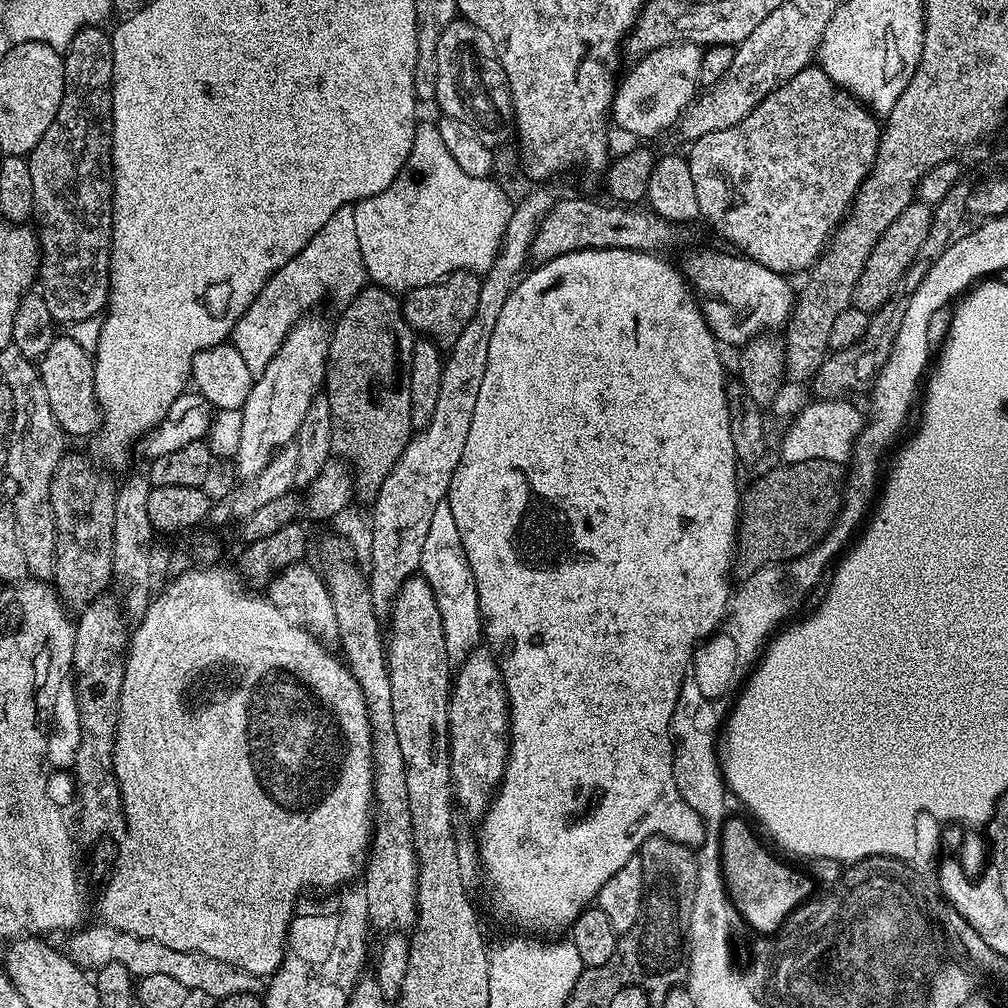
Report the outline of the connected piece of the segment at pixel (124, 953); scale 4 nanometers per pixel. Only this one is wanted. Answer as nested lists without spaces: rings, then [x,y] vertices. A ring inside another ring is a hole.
[[[138,936],[134,940],[128,940],[124,948],[116,948],[116,956],[120,956],[122,964],[144,964],[144,968],[140,968],[140,977],[156,974],[156,968],[160,968],[160,974],[170,974],[170,978],[178,978],[178,982],[182,982],[182,986],[186,986],[193,993],[205,992],[206,995],[213,996],[213,1001],[216,1002],[224,1000],[230,994],[259,993],[262,988],[261,977],[243,972],[241,968],[235,968],[218,958],[210,958],[206,954],[197,952],[196,960],[192,960],[192,956],[175,952],[161,944],[155,945],[152,941],[142,940]],[[140,948],[144,948],[144,960],[140,960]]]

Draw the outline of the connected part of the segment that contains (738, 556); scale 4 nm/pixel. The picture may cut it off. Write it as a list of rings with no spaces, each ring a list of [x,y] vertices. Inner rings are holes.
[[[812,460],[797,464],[777,463],[777,468],[760,476],[740,497],[740,523],[736,525],[736,550],[731,575],[743,582],[759,572],[760,569],[779,565],[779,560],[791,562],[806,554],[814,545],[824,539],[840,515],[840,506],[844,502],[844,481],[846,472],[834,461]]]

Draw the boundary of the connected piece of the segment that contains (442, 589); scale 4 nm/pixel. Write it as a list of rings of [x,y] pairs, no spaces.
[[[447,499],[440,500],[438,506],[434,506],[434,518],[430,518],[430,530],[422,546],[420,572],[434,594],[438,614],[442,614],[442,630],[446,638],[449,661],[462,662],[467,658],[468,653],[479,645],[476,643],[481,643],[482,625],[474,574],[466,558],[462,538],[458,534],[454,514],[450,514]]]

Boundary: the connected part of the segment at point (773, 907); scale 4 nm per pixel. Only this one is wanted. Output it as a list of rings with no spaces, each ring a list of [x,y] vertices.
[[[727,817],[721,825],[718,843],[720,868],[735,911],[752,929],[760,932],[759,935],[776,932],[788,919],[790,910],[798,906],[801,897],[814,891],[814,884],[806,875],[782,864],[760,844],[746,821]]]

